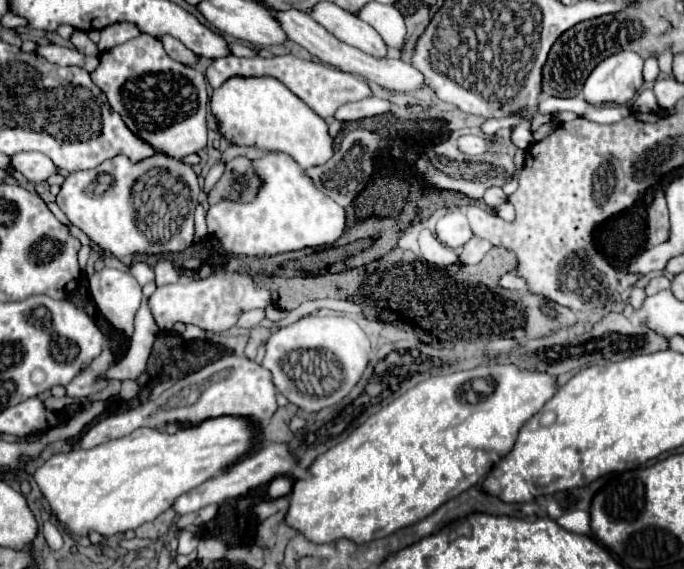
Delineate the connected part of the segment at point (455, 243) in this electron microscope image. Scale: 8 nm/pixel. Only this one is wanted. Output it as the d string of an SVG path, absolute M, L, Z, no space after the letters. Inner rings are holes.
M450 209L444 217L440 217L436 223L436 235L444 245L448 245L452 249L462 247L472 237L464 211Z

